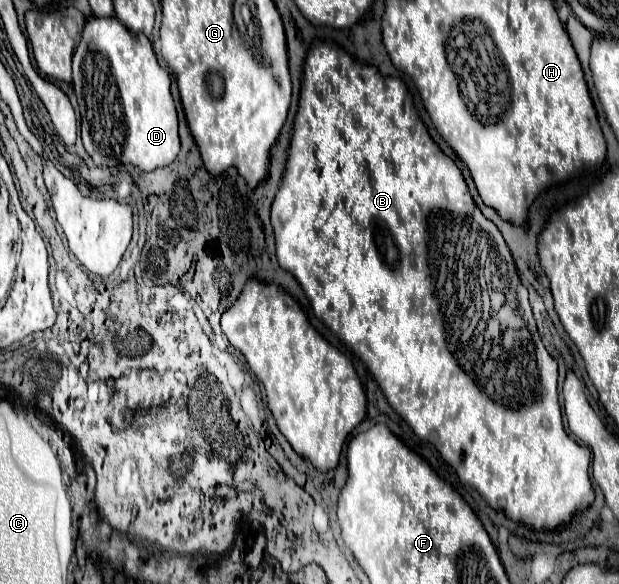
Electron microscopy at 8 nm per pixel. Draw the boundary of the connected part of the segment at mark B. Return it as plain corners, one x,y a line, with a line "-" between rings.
322,43
312,45
306,57
306,79
300,93
300,107
294,121
286,169
270,209
270,221
276,237
276,259
298,279
312,303
314,315
360,357
374,379
378,377
378,385
394,411
420,439
430,441
438,449
442,459
454,467
462,483
474,487
496,511
504,511
510,519
522,521
534,529
556,529
558,525
568,523
580,507
588,507
594,501
590,483
592,455
588,455
590,451
586,447
568,439
564,431
558,401
558,365
542,345
532,317
528,291
520,283
510,249
502,233
476,207
460,167
456,167
430,137
414,109
406,83
404,93
390,93
386,77
376,67
364,65
358,59
354,61
342,49
326,47

